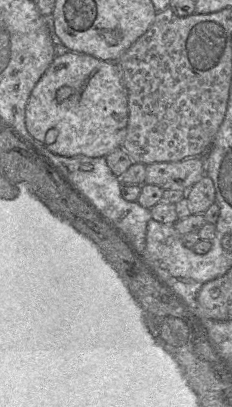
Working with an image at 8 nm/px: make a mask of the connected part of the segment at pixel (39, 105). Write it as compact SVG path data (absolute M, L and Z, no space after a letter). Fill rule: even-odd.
M68 50L60 51L48 69L44 72L42 77L39 79L37 84L34 86L30 97L27 101L25 110L25 124L28 132L39 142L41 142L49 151L54 154L73 157L77 155L84 155L87 157L106 157L108 154L116 150L117 148L122 148L122 143L125 139L125 134L127 130L129 119L129 109L128 109L128 96L127 90L122 83L120 72L115 62L107 62L97 59L93 56L77 53Z

